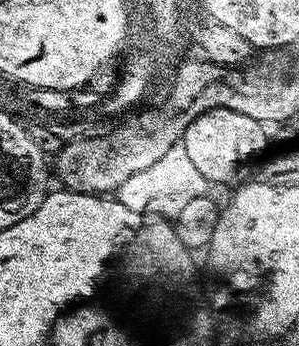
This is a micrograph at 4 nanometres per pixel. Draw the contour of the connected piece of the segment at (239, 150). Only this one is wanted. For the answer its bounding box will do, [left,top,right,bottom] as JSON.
[182,108,269,188]

